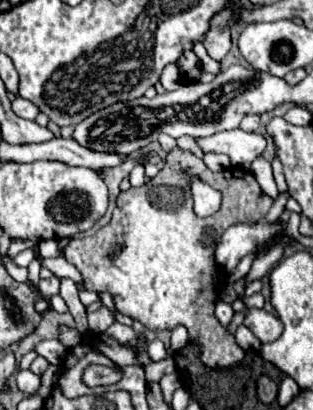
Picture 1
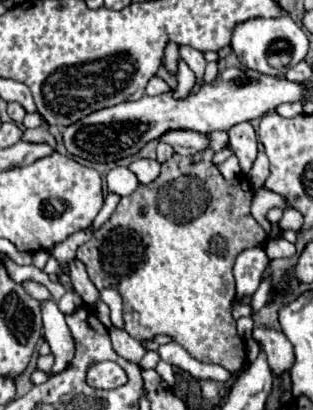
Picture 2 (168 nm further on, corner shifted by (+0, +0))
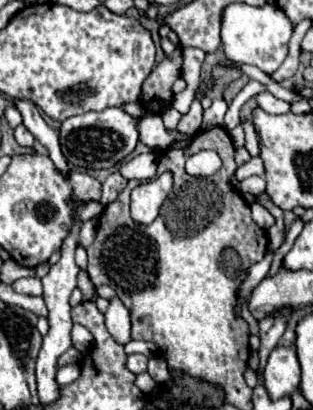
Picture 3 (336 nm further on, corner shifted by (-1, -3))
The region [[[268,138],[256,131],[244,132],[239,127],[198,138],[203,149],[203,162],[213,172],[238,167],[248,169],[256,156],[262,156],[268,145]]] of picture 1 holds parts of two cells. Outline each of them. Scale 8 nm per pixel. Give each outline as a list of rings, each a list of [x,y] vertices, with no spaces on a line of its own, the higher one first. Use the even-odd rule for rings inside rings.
[[[239,127],[214,134],[206,138],[198,138],[197,142],[203,153],[211,151],[228,156],[232,167],[250,168],[256,156],[262,156],[268,145],[268,138],[256,131],[244,132]]]
[[[206,151],[203,153],[202,160],[213,172],[230,169],[230,167],[232,167],[232,163],[230,159],[228,159],[228,156],[220,153]]]

